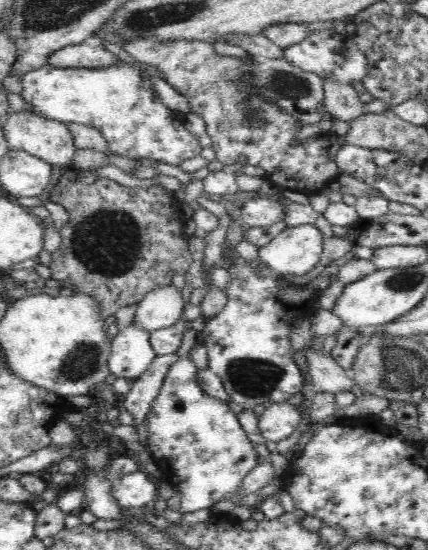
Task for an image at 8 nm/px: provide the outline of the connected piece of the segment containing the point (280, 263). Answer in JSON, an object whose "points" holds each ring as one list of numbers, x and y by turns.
{"points":[[300,224,287,227,267,245,259,248,259,260,280,276,304,276,316,268,323,253,324,235,315,224]]}

